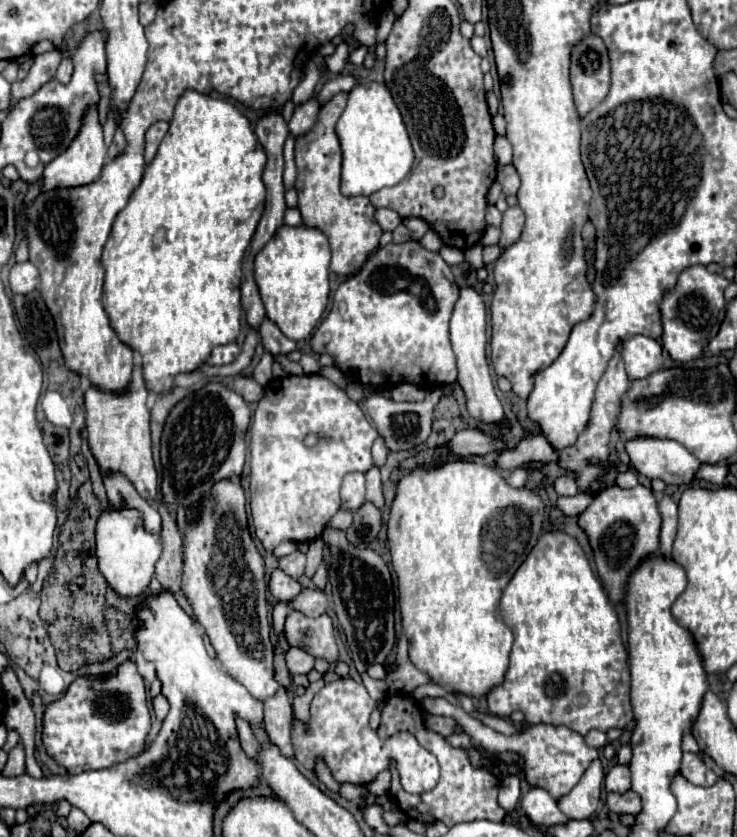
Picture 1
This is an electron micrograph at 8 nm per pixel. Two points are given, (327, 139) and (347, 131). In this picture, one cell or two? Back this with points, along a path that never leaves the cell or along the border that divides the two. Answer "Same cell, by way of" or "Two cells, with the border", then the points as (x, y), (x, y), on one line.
Two cells, with the border (349, 93), (346, 108), (343, 110), (336, 125), (336, 133), (342, 150), (340, 189), (345, 196), (363, 195), (369, 197)

